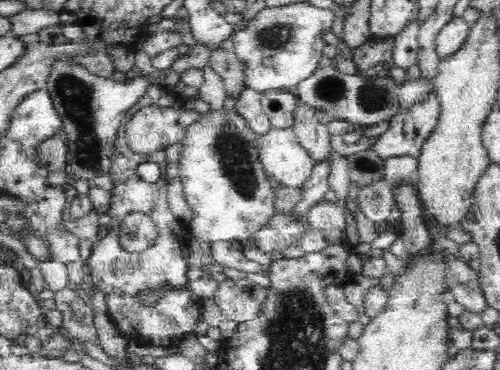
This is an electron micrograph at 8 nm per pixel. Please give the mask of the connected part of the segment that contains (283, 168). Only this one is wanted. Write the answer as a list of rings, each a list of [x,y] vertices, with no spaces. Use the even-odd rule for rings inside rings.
[[[271,128],[267,133],[263,133],[258,137],[259,159],[263,164],[264,170],[269,177],[273,177],[281,186],[288,188],[299,188],[307,177],[311,175],[313,169],[313,160],[309,159],[307,152],[301,147],[297,141],[294,129]]]

